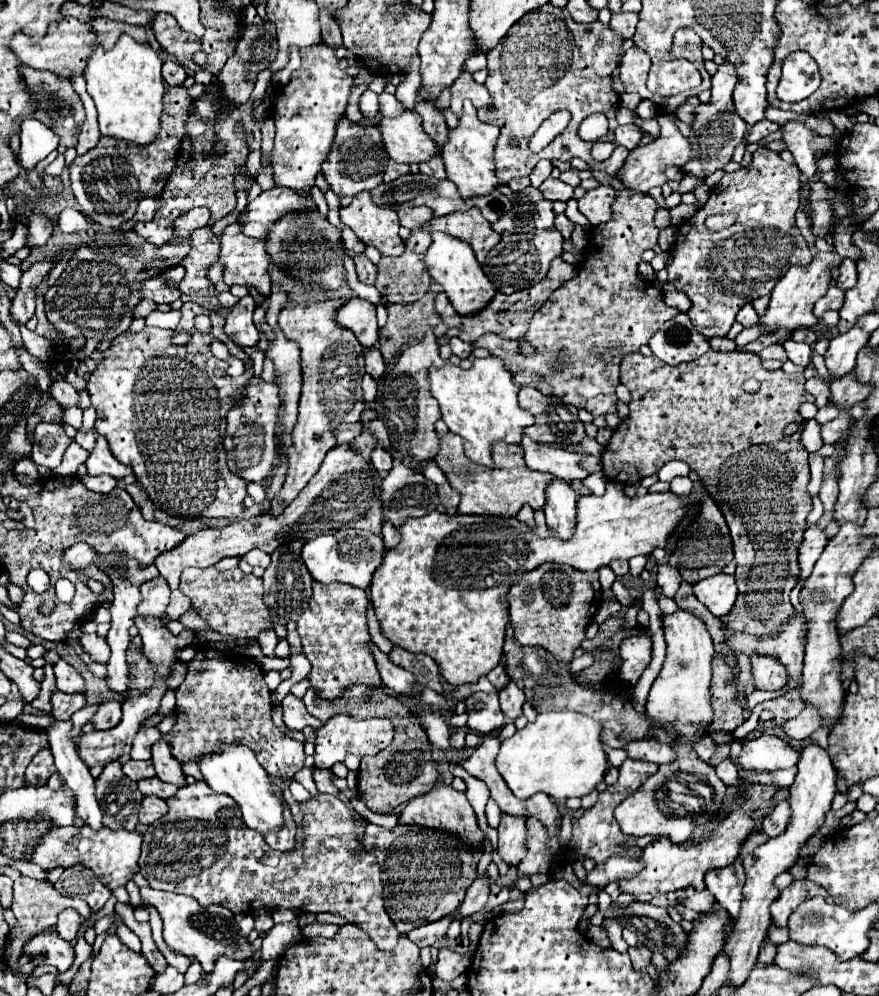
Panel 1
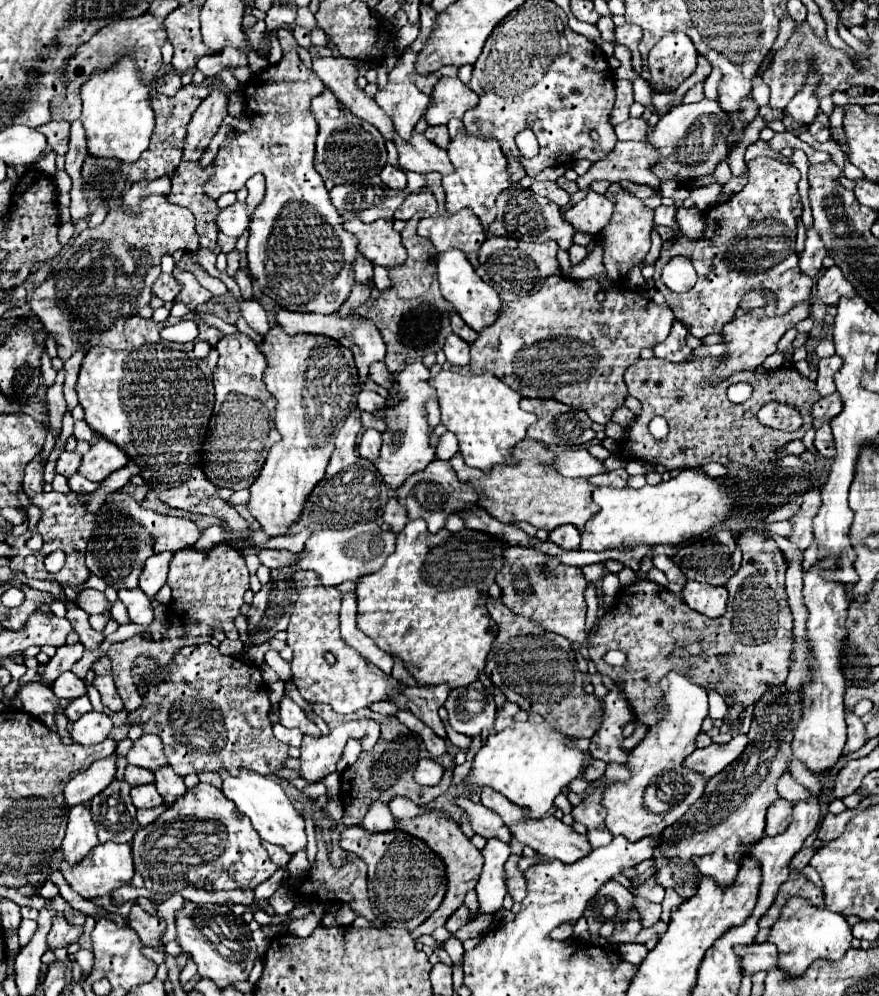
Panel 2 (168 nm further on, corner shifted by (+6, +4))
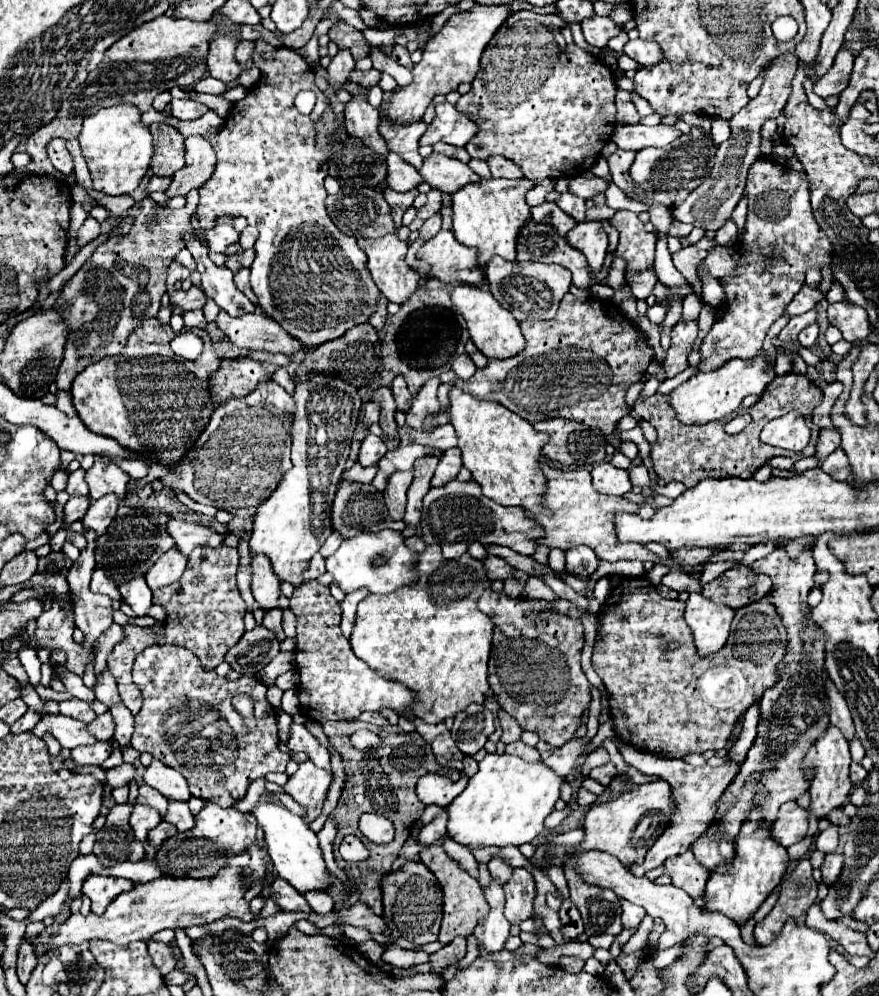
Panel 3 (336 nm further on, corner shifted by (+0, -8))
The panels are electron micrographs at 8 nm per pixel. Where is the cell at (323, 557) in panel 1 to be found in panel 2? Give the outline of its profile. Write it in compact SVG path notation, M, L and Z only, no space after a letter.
M364 522L344 530L322 530L306 542L306 556L296 562L296 568L316 572L324 586L338 586L346 580L356 582L364 574L372 574L384 566L386 558L394 550L394 542L396 534L382 530L376 522Z

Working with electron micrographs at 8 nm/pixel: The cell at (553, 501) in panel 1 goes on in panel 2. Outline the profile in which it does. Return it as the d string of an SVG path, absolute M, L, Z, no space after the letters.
M560 526L550 532L550 542L558 544L564 550L578 550L580 548L580 532L574 530L574 526Z

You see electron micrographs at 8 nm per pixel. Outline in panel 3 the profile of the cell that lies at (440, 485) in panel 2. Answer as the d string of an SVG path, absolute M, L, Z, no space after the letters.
M456 478L440 488L432 488L424 496L420 528L424 542L426 544L436 542L442 548L444 558L462 556L472 542L500 544L512 548L518 554L532 556L536 548L536 538L542 536L542 528L534 520L530 520L522 508L492 502L482 494L482 488L476 480L460 482Z

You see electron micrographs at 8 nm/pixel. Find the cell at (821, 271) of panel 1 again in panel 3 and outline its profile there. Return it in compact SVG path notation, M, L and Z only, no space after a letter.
M760 350L754 358L742 360L742 358L732 358L724 362L720 368L710 370L710 372L696 372L688 382L678 386L670 394L670 404L674 406L680 422L686 424L702 424L710 420L718 420L734 412L744 396L748 394L762 394L766 386L776 378L774 364L766 360L764 350Z

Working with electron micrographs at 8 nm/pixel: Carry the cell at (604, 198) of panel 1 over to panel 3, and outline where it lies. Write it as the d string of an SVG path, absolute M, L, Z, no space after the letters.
M592 220L592 222L580 222L576 224L568 234L566 240L584 252L584 256L588 258L588 264L594 272L598 272L602 268L602 262L606 258L606 250L608 250L608 234L602 228L602 222Z

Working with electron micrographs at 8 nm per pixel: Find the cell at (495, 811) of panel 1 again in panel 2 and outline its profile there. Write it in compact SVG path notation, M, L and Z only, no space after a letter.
M451 935L444 943L444 949L450 956L453 964L462 964L464 948L462 942L455 936Z

